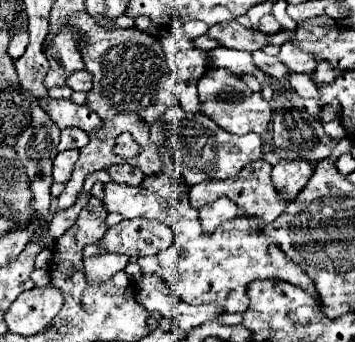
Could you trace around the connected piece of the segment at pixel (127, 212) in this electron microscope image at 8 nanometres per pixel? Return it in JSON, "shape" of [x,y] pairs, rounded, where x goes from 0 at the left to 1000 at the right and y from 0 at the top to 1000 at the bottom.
{"shape":[[[414,515],[392,544],[301,532],[290,544],[290,602],[307,626],[341,626],[358,643],[448,643],[487,673],[487,725],[470,725],[454,743],[397,751],[386,769],[403,801],[454,807],[482,842],[482,860],[510,883],[611,889],[628,895],[639,918],[673,918],[701,895],[696,836],[713,819],[820,825],[848,836],[865,860],[899,871],[870,807],[831,766],[820,766],[775,708],[730,690],[735,649],[724,637],[656,637],[623,655],[600,684],[577,684],[566,673],[555,614],[532,596],[532,550],[493,544],[465,515]]]}

